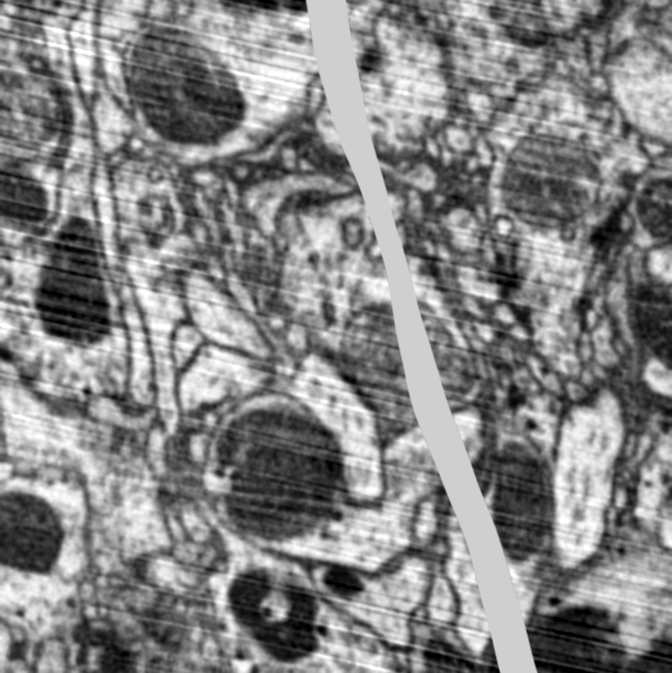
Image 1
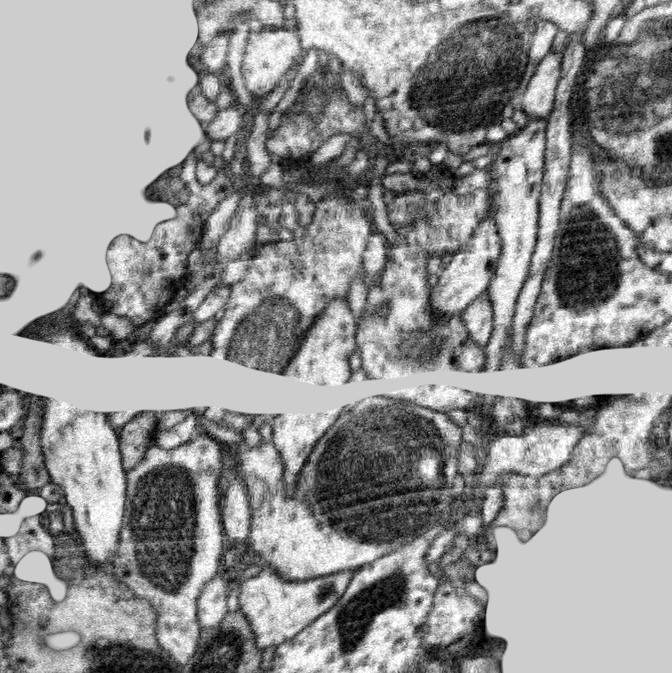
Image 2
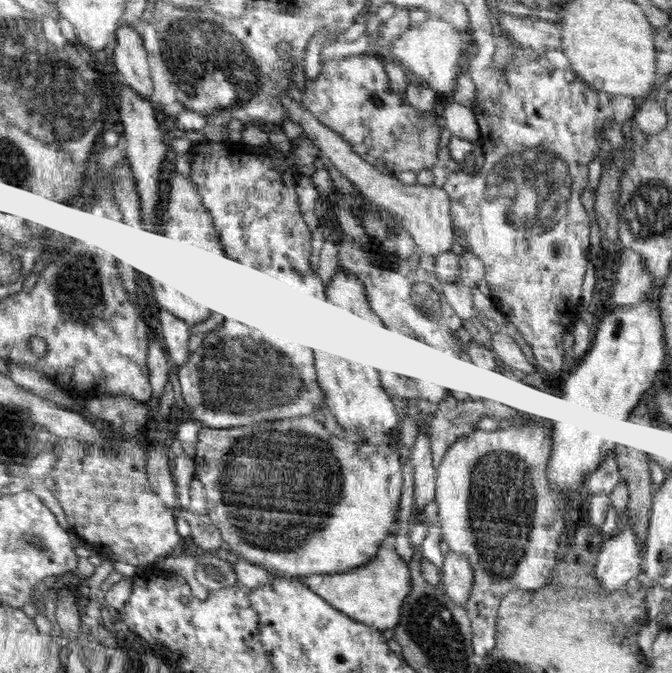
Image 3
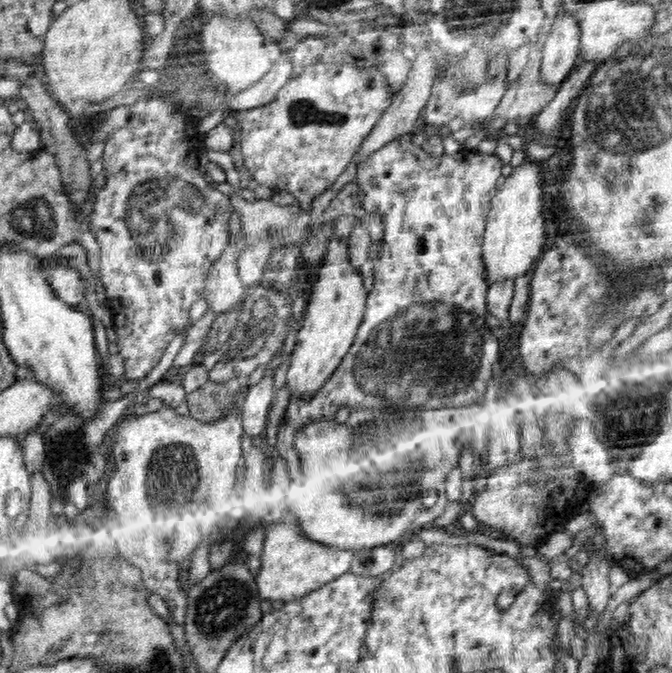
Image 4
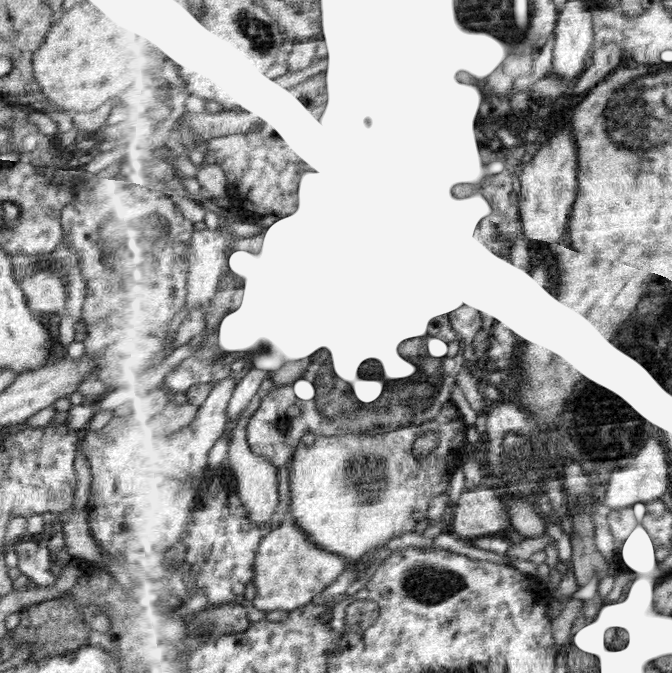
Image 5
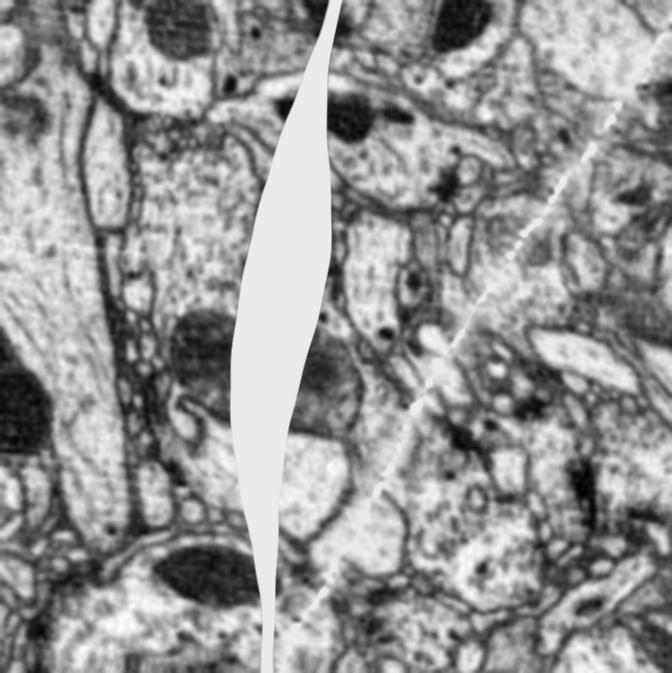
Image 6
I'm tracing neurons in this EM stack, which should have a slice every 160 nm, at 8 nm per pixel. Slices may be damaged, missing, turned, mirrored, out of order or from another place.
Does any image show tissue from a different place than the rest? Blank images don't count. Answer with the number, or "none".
none

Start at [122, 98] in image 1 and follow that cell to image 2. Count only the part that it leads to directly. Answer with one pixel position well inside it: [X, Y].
[539, 47]

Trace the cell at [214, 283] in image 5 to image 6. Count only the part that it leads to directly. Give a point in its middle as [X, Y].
[457, 252]

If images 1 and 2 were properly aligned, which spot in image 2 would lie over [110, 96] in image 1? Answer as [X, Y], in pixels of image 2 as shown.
[546, 79]

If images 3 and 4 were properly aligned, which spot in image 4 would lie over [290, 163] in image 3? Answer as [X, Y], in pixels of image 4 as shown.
[397, 181]

